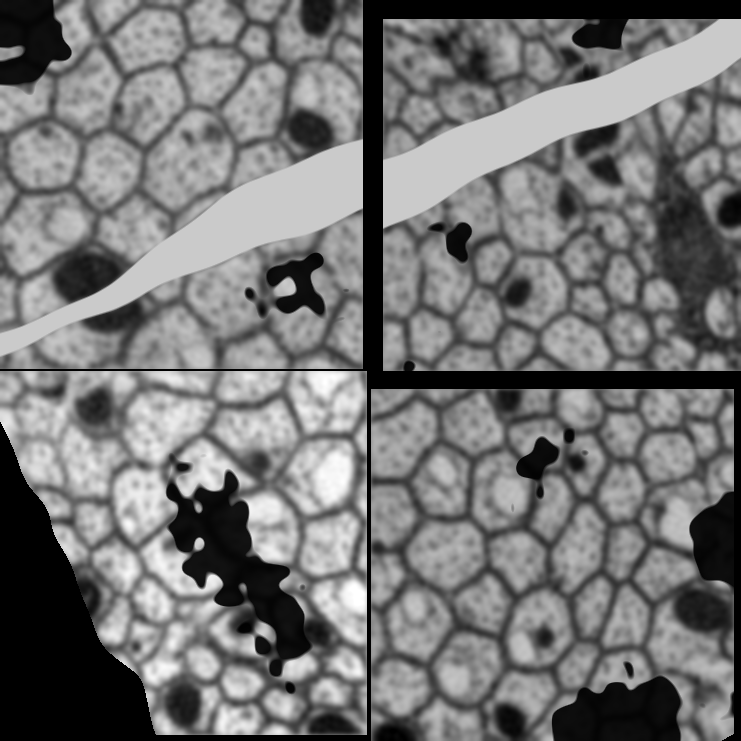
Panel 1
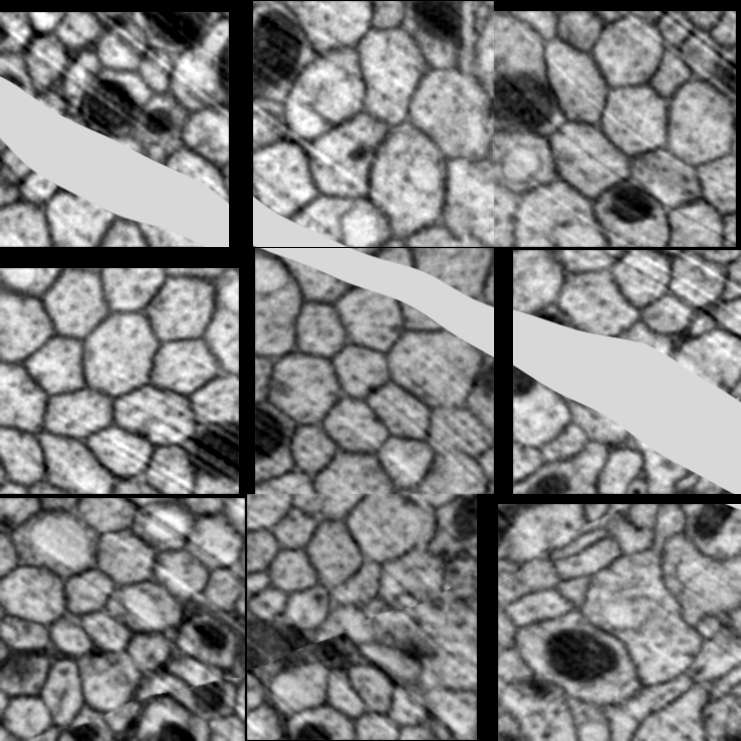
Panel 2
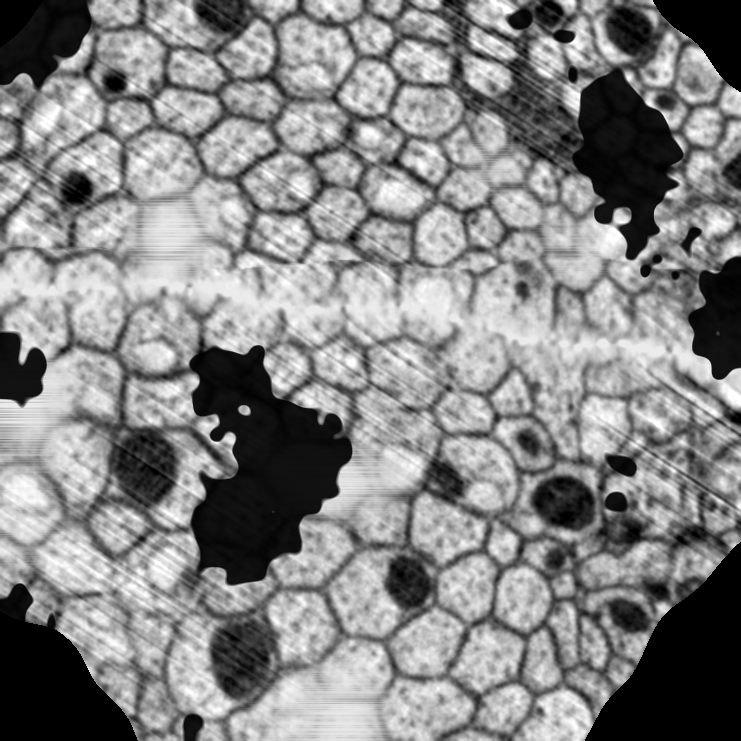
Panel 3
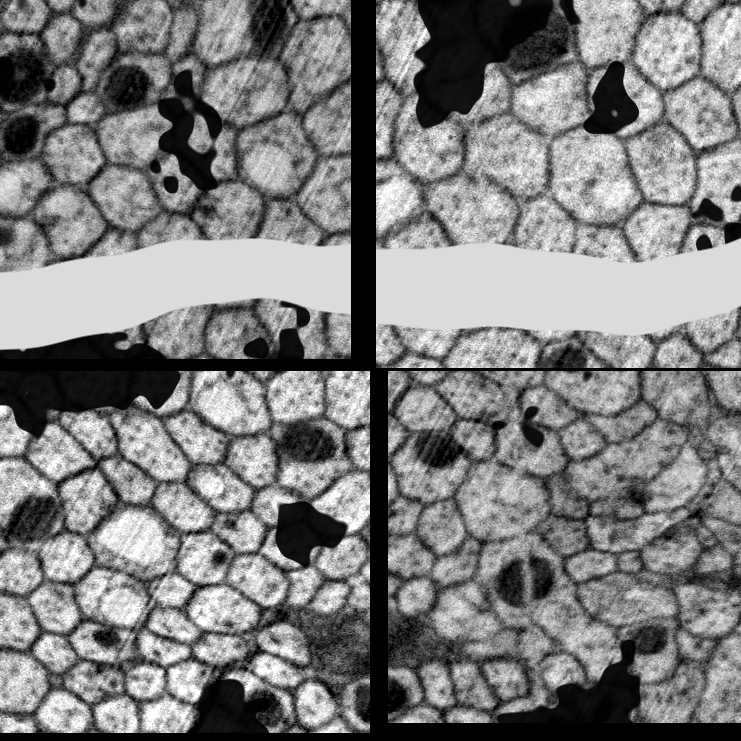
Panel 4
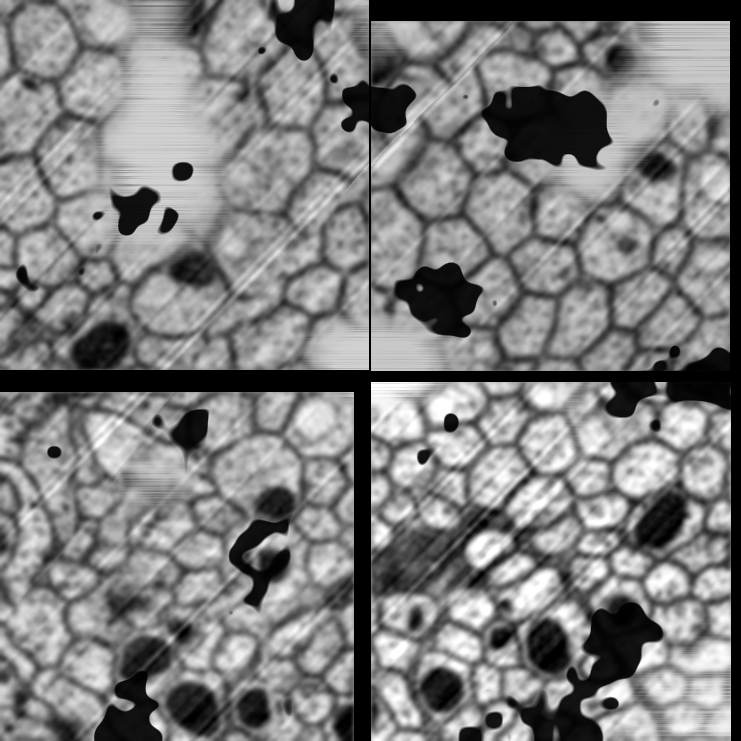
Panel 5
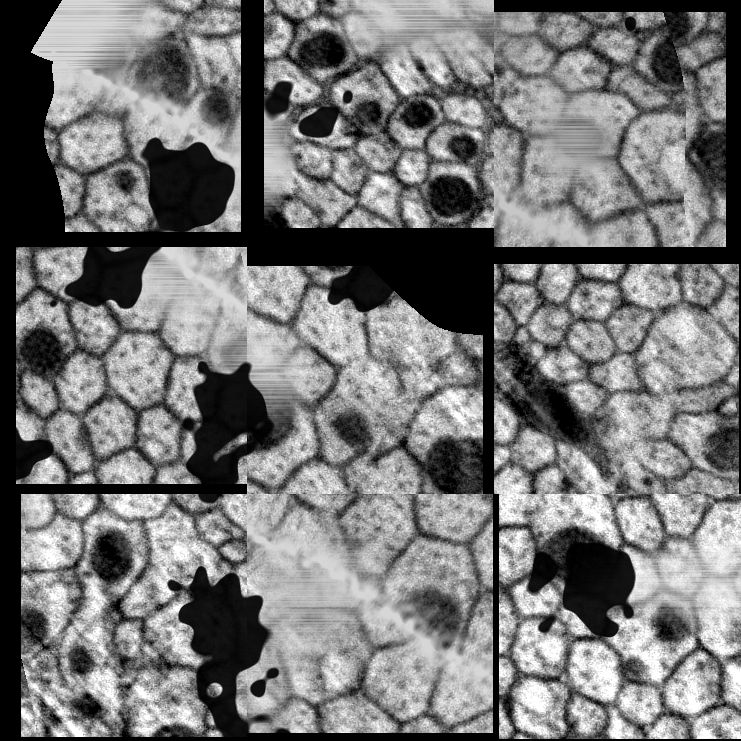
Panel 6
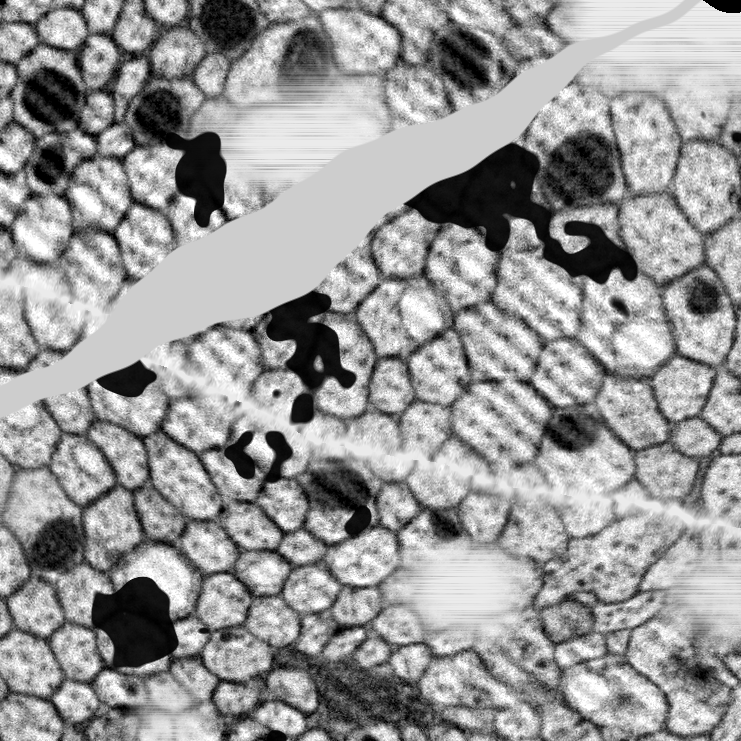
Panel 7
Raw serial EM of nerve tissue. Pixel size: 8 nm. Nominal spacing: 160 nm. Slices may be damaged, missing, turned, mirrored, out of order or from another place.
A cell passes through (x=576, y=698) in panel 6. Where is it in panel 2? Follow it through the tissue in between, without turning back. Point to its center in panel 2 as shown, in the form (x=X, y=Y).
(x=105, y=634)

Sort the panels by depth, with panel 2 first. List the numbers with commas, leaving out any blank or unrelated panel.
2, 7, 4, 1, 5, 3, 6

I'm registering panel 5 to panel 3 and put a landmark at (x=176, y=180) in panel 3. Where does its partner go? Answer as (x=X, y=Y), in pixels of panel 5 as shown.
(x=587, y=242)

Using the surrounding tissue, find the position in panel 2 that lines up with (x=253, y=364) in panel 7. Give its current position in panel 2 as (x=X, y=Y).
(x=153, y=337)

